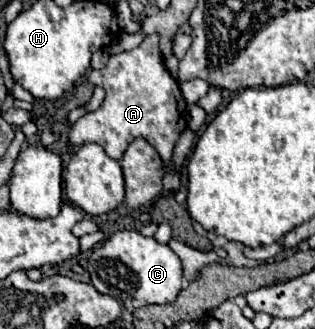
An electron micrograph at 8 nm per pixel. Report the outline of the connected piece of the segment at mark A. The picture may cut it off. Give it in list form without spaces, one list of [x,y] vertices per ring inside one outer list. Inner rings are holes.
[[[145,36],[145,40],[135,50],[111,56],[109,64],[103,70],[93,70],[87,78],[93,84],[101,84],[107,94],[99,110],[85,114],[71,126],[69,144],[83,146],[87,142],[95,142],[103,146],[107,156],[113,156],[113,160],[121,160],[131,140],[143,138],[157,150],[165,170],[169,172],[173,148],[179,134],[187,128],[189,112],[177,80],[165,68],[159,50],[159,36]]]

